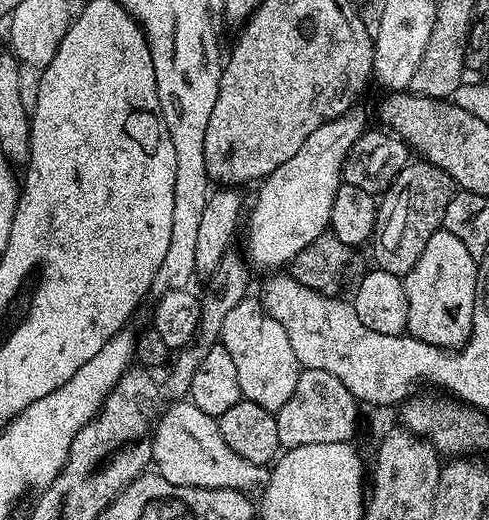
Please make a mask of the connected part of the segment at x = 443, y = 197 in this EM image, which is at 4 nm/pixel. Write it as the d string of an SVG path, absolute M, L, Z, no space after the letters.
M426 160L416 161L408 161L382 195L373 236L373 242L376 242L373 248L374 265L399 277L412 270L433 232L442 227L445 208L453 193L453 183L447 173Z

